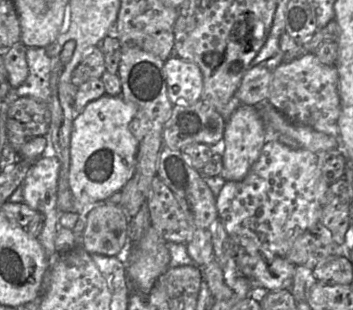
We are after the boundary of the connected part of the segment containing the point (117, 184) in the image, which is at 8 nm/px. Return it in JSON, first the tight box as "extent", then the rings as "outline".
{"extent":[68,93,150,207],"outline":[[[105,93],[100,98],[90,101],[81,112],[76,113],[70,139],[68,179],[74,198],[81,204],[96,207],[104,204],[103,201],[112,194],[119,192],[133,176],[138,146],[149,128],[150,121],[146,114],[121,95],[110,96]]]}

